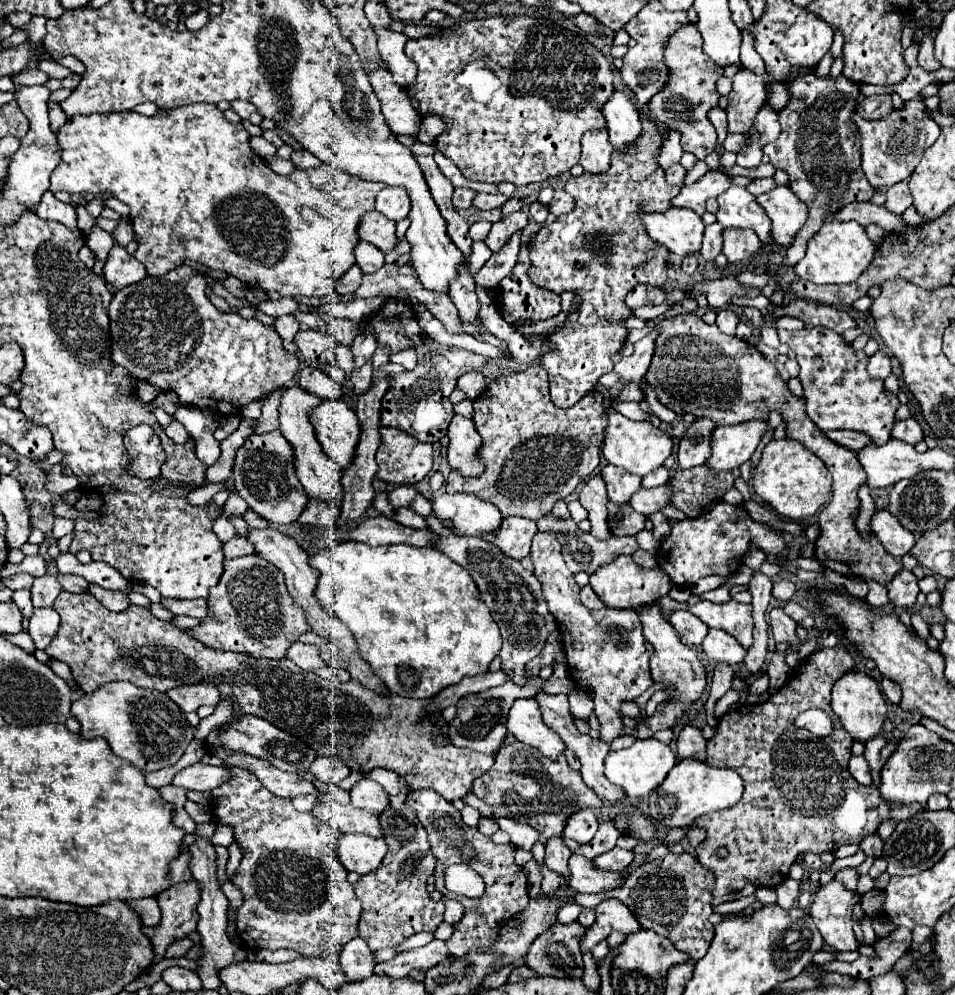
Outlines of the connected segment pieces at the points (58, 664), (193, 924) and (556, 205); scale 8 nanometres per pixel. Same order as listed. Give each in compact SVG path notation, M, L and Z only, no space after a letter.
M51 661L51 669L53 669L61 679L65 679L71 689L75 689L73 683L71 683L71 669L69 669L67 663L63 663L63 661Z
M195 881L179 883L159 897L161 921L155 927L145 927L143 933L149 937L155 949L155 961L159 963L165 957L165 951L171 943L185 939L189 933L197 929L199 915L195 913L195 905L199 903L199 887Z
M555 189L555 195L553 195L553 201L549 203L549 211L559 217L563 213L569 213L573 209L573 197L563 191L563 189Z

